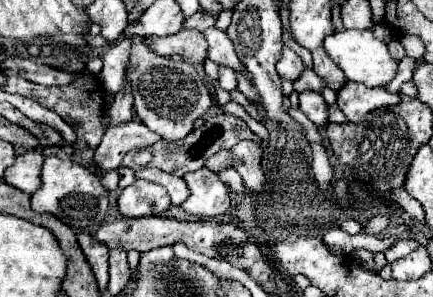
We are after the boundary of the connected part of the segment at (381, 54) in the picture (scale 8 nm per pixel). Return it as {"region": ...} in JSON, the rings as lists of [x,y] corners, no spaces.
{"region":[[[374,28],[366,30],[342,30],[324,38],[326,54],[336,62],[336,66],[346,74],[346,80],[362,82],[364,86],[384,86],[394,78],[398,62],[390,58],[388,48],[374,36]]]}

